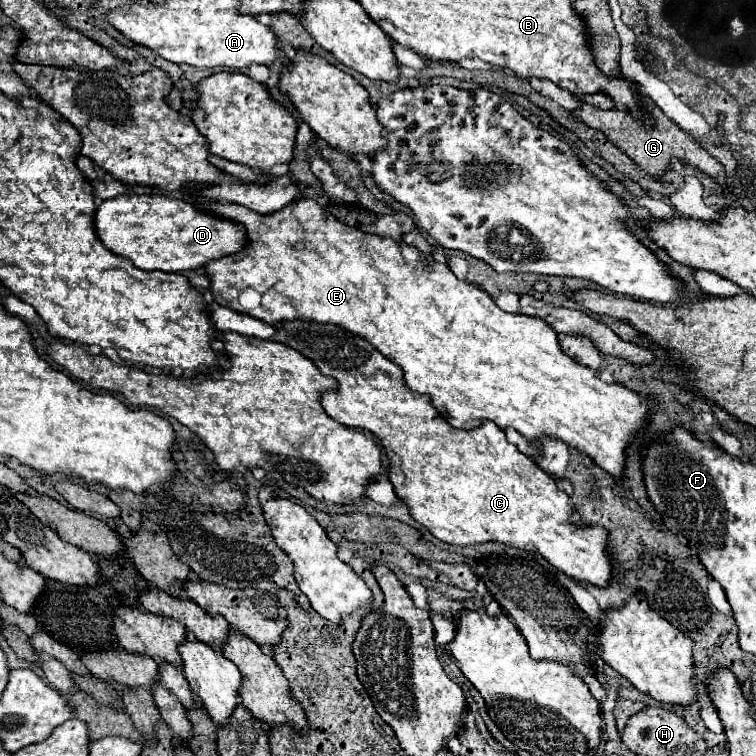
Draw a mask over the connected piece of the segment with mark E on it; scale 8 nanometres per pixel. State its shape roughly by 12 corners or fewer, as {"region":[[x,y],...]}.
{"region":[[308,197],[204,265],[216,303],[370,341],[452,427],[610,475],[650,399],[446,263]]}

